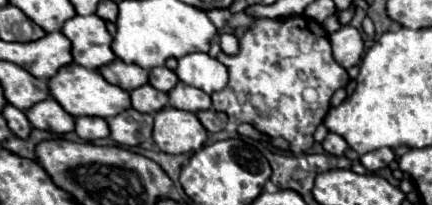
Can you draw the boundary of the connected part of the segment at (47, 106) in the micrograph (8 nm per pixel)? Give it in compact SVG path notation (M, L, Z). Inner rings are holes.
M53 98L33 104L25 110L25 116L33 128L47 130L51 134L65 134L73 130L73 116L69 116Z

